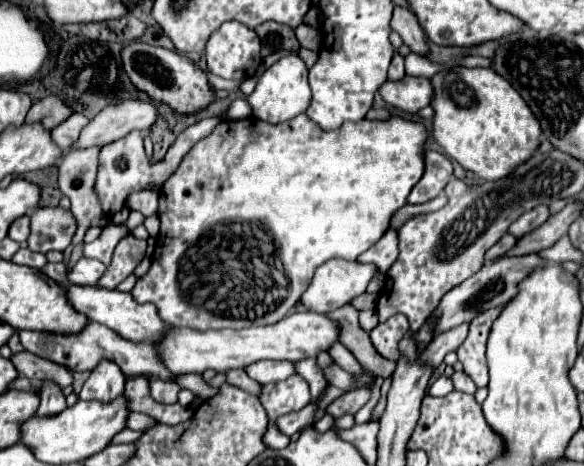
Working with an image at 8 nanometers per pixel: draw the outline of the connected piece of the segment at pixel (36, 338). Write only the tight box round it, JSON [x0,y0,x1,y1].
[20,322,178,382]

